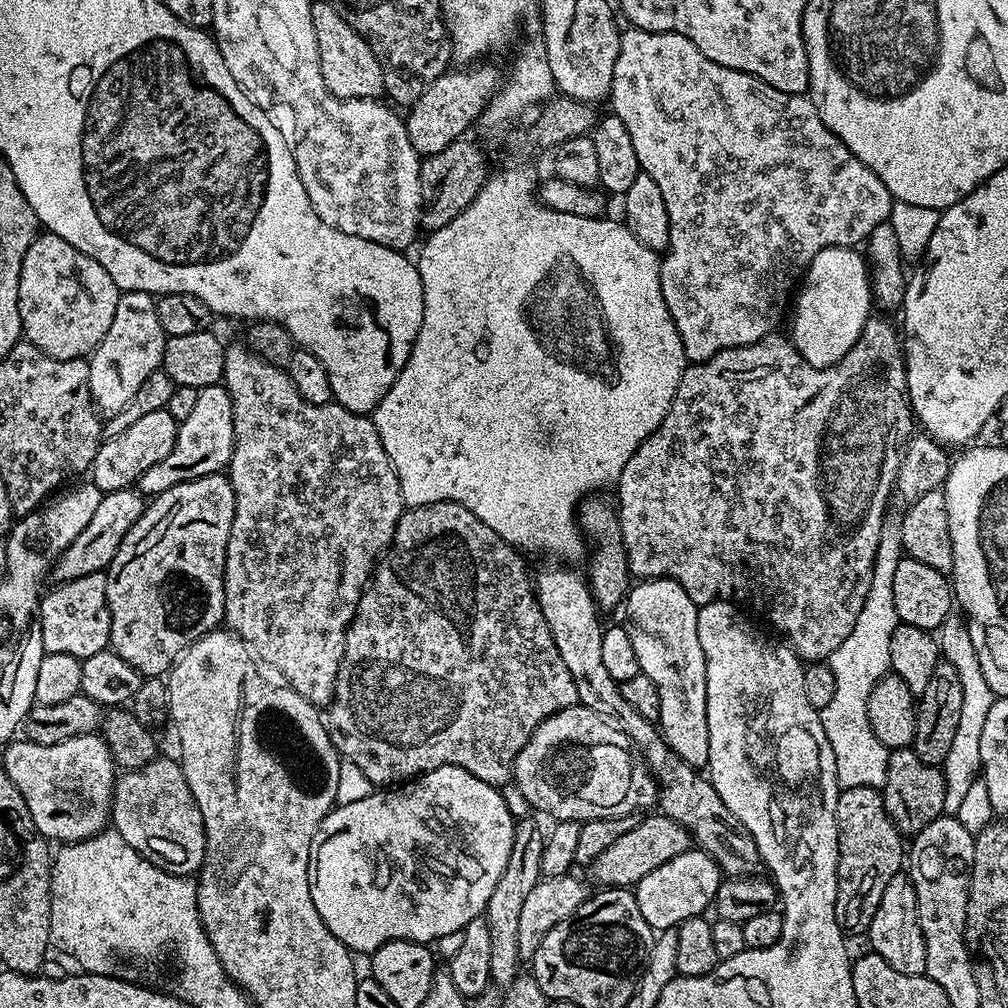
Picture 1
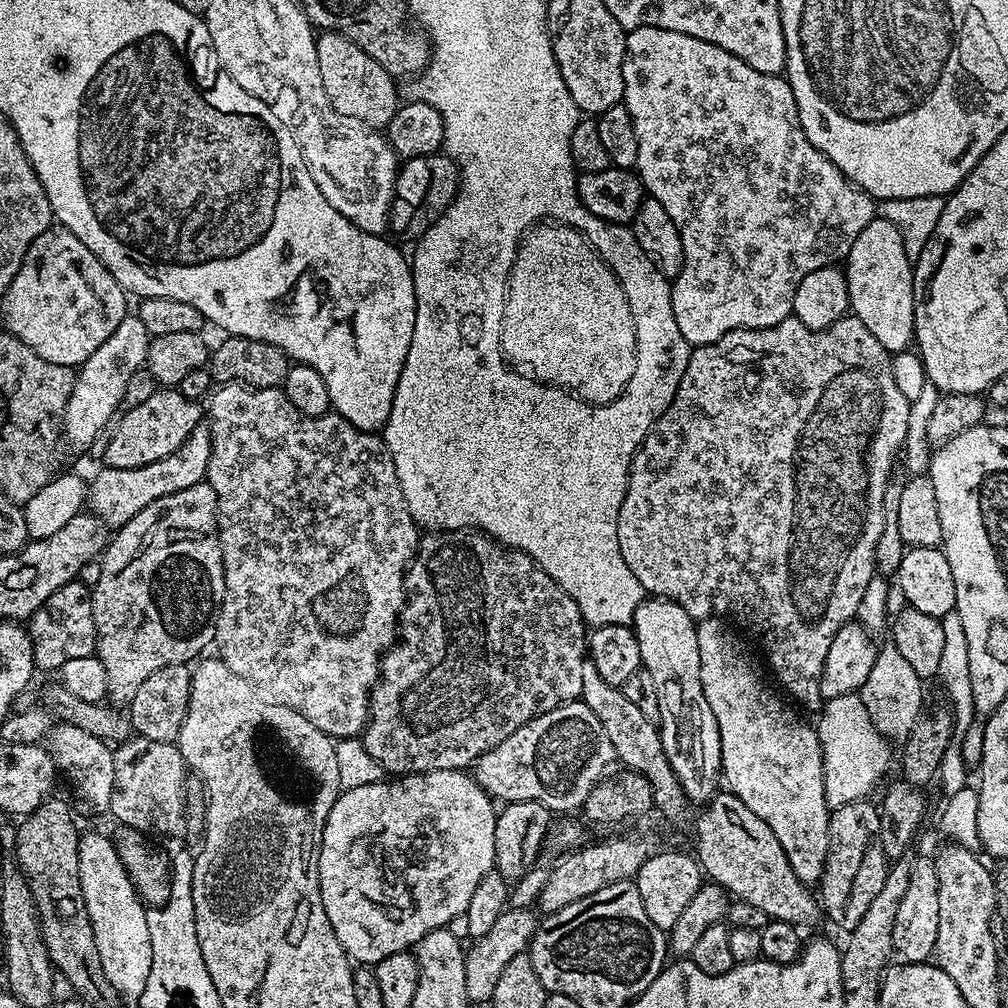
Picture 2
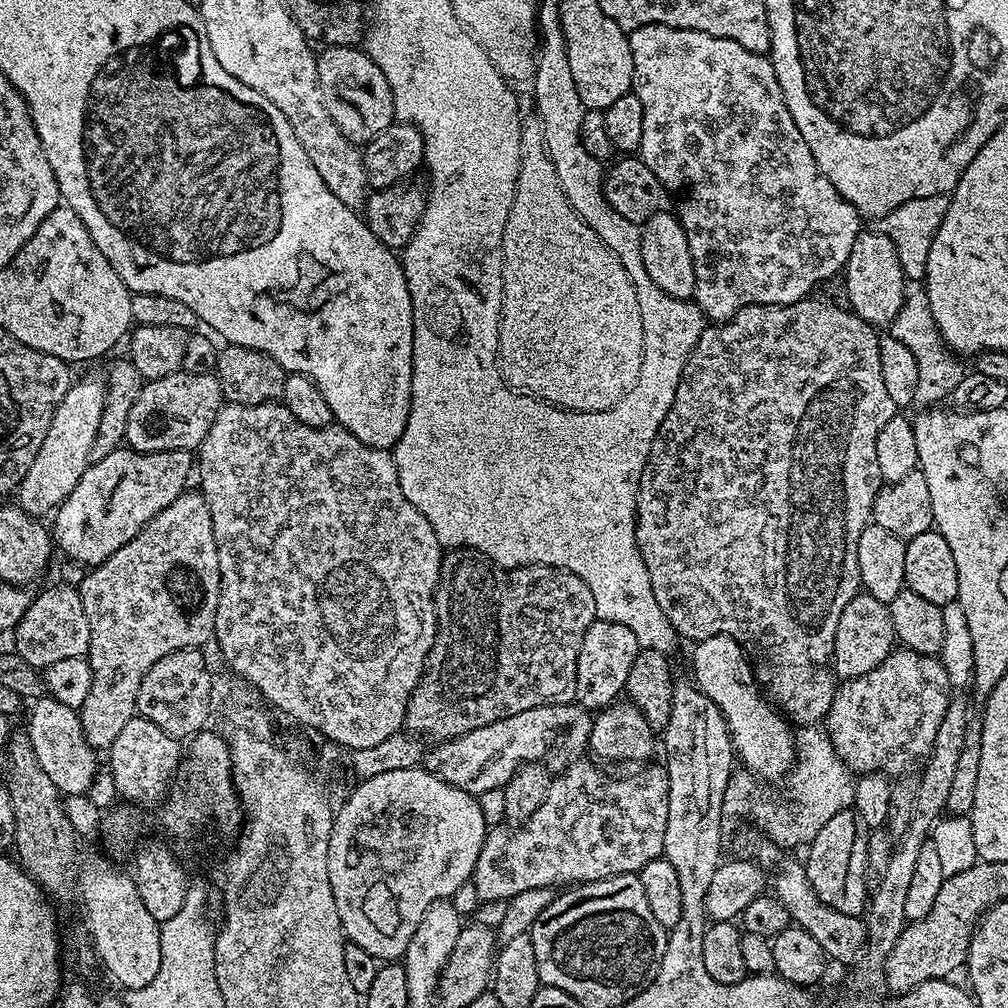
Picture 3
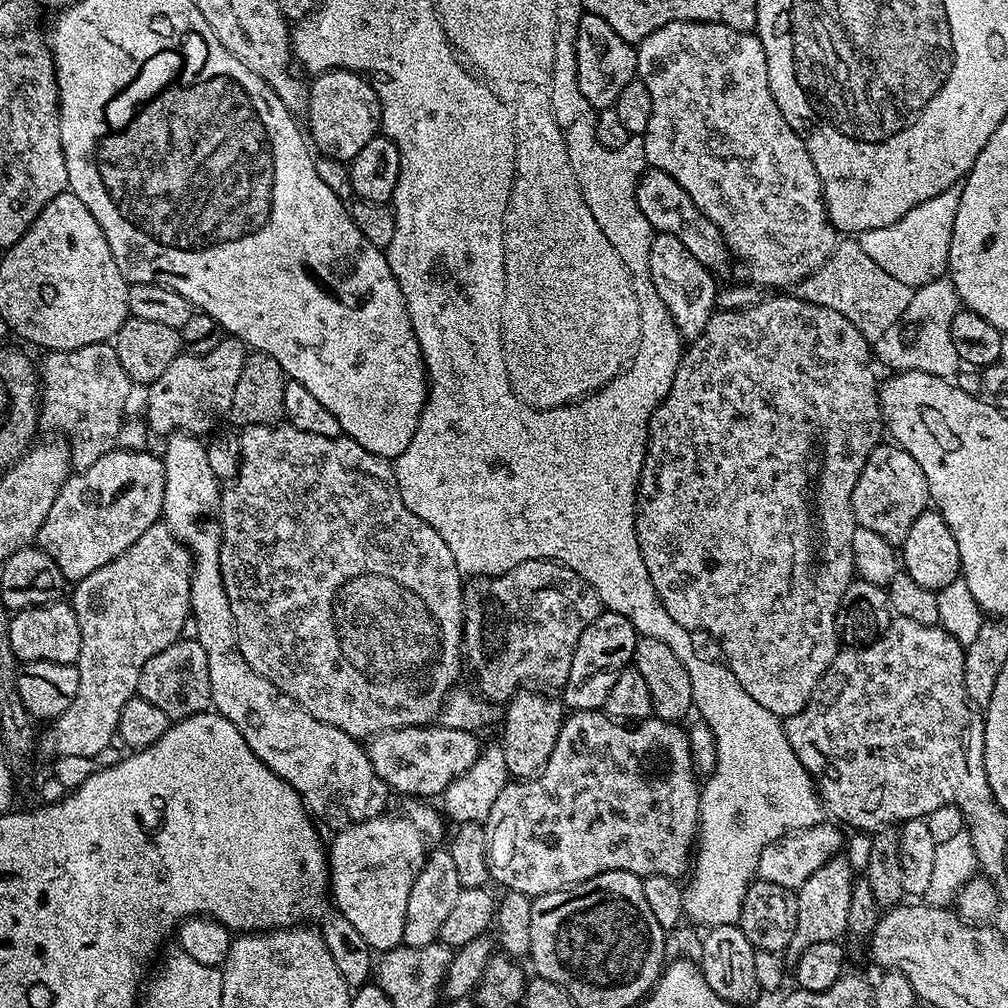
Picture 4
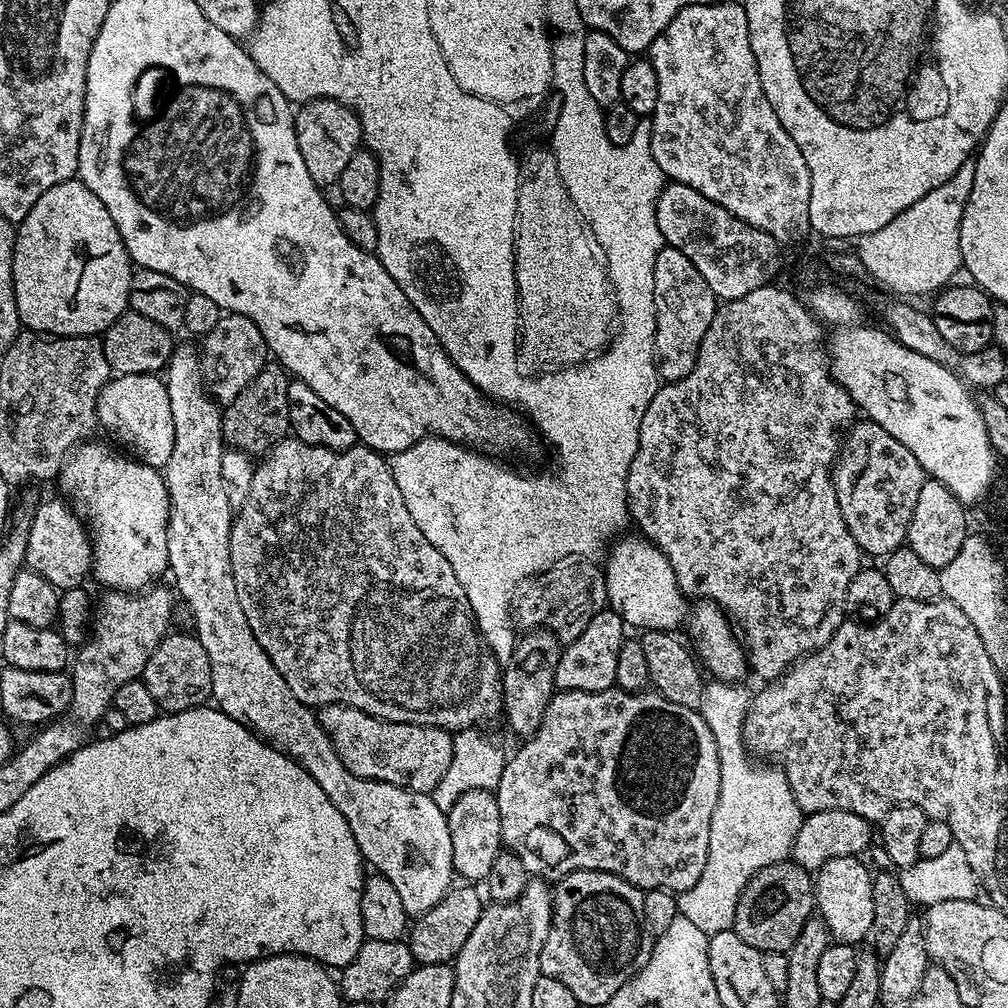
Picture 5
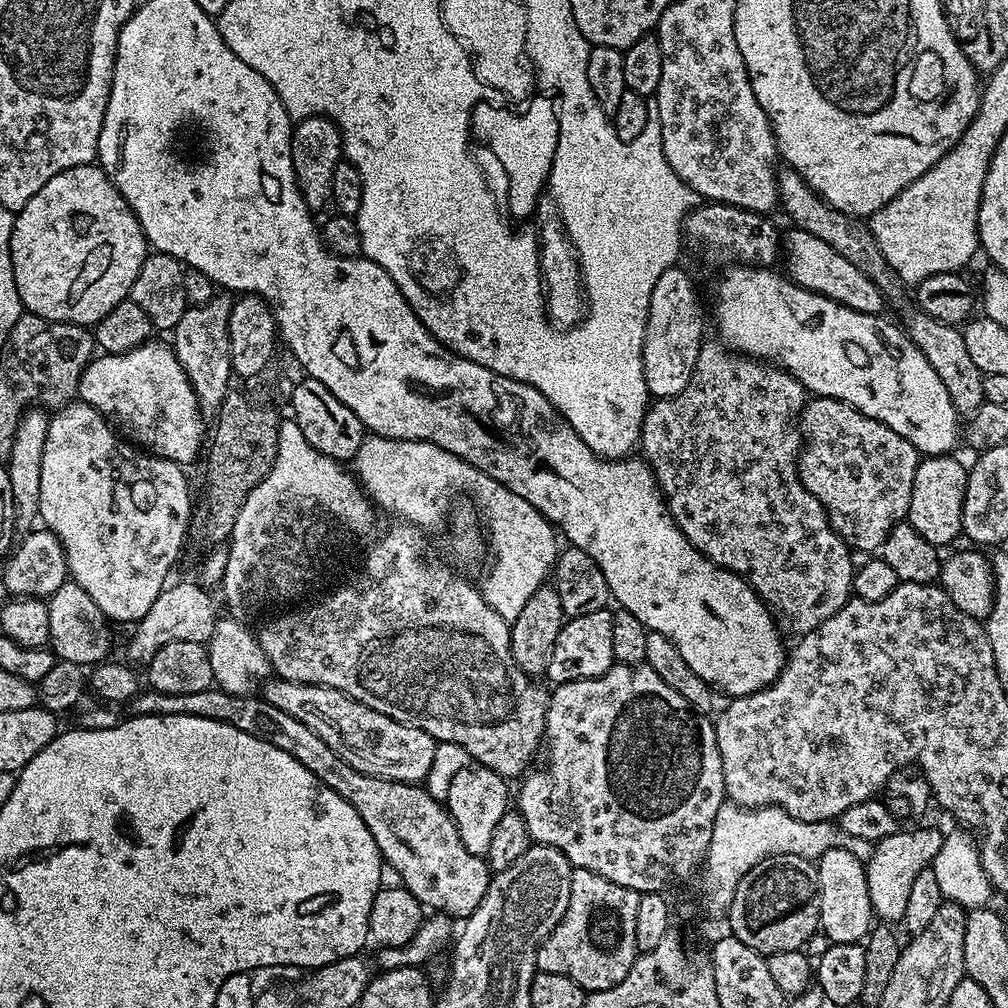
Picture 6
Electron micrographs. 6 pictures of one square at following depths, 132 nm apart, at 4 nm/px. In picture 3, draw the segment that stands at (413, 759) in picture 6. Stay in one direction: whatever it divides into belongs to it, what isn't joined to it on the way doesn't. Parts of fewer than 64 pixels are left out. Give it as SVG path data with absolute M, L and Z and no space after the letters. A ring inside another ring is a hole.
M575 702L538 706L534 710L522 710L522 714L514 714L510 718L490 722L490 726L470 730L466 734L455 736L452 740L439 741L425 754L422 764L430 774L442 778L442 782L466 790L478 798L486 790L503 788L510 782L510 778L521 764L543 762L549 769L560 770L569 762L583 757L588 748L592 722L593 717Z

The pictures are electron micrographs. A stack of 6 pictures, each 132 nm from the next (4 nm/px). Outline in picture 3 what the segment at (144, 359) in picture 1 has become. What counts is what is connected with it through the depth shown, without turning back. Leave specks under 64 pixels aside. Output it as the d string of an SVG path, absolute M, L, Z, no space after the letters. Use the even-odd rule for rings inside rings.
M94 377L85 380L77 379L72 389L58 402L58 410L54 410L54 418L50 418L50 430L46 430L46 438L42 438L42 446L30 470L26 470L26 478L22 478L20 487L14 496L18 507L29 515L44 518L44 515L55 513L61 502L78 486L78 478L87 470L92 454L92 447L98 434L100 419L104 413L104 397L106 388Z

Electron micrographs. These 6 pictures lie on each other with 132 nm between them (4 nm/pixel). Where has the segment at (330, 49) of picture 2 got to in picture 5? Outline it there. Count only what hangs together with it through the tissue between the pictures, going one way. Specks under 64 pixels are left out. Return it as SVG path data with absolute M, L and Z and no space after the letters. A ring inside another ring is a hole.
M310 100L303 105L304 108L295 113L296 137L298 138L298 150L302 150L302 162L306 162L306 171L314 182L321 186L327 184L335 185L340 179L346 162L354 158L356 152L362 148L362 129L360 120L356 117L356 111L347 108L345 104L340 104L336 100Z

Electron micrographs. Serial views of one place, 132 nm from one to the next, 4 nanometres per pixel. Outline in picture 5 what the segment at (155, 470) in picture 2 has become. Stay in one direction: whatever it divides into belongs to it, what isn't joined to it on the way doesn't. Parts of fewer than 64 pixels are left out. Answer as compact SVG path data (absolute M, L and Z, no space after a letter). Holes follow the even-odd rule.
M60 500L35 505L24 563L34 574L42 574L42 578L46 578L46 582L56 589L65 590L79 588L85 583L84 579L89 579L92 571L92 538L77 509L71 503Z

